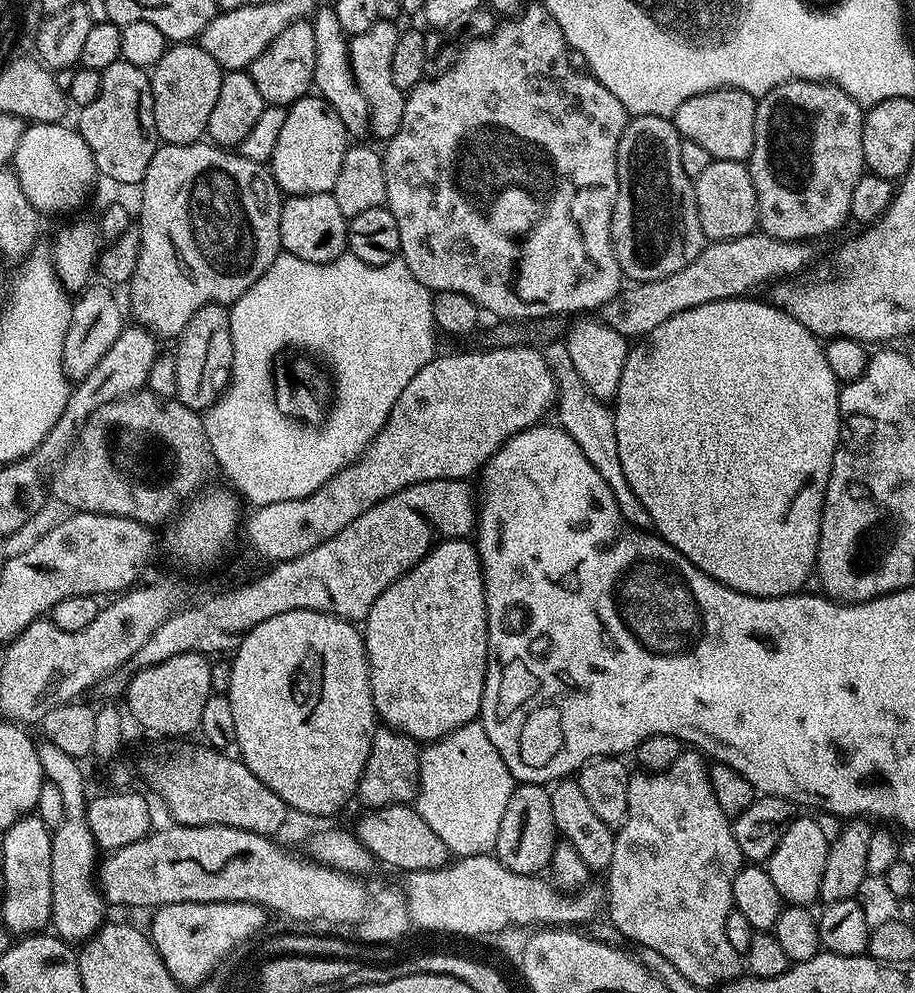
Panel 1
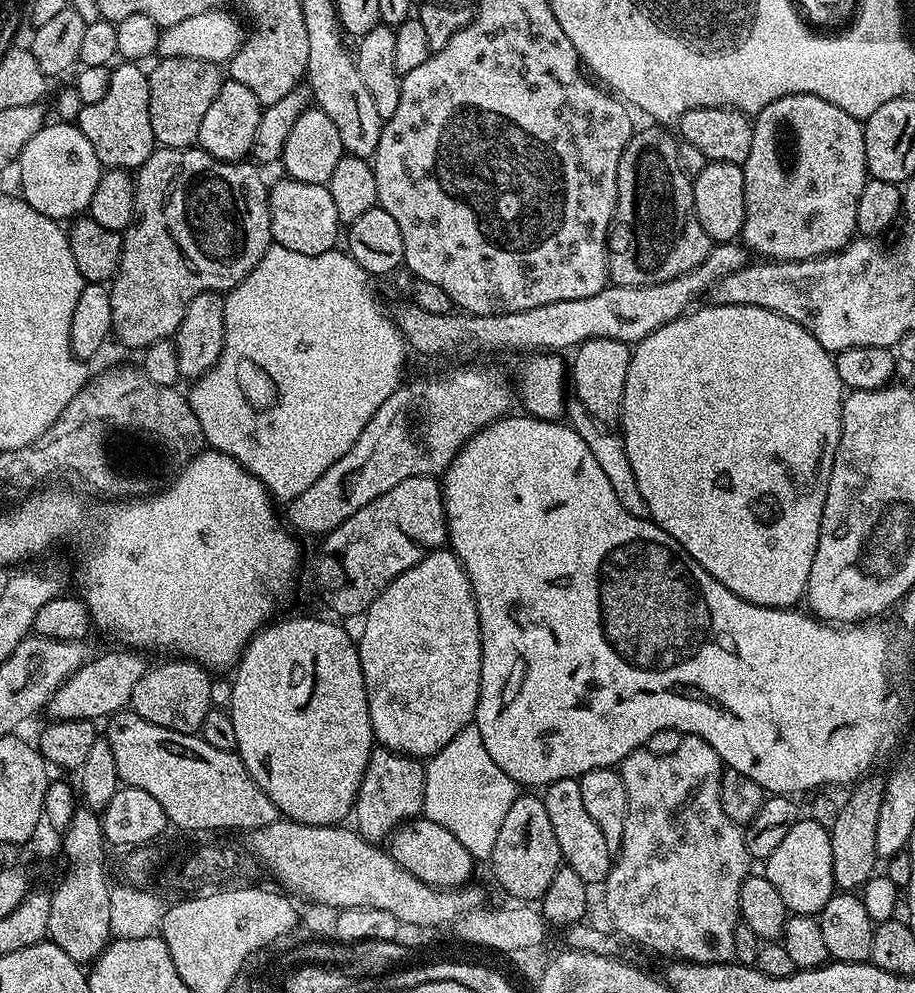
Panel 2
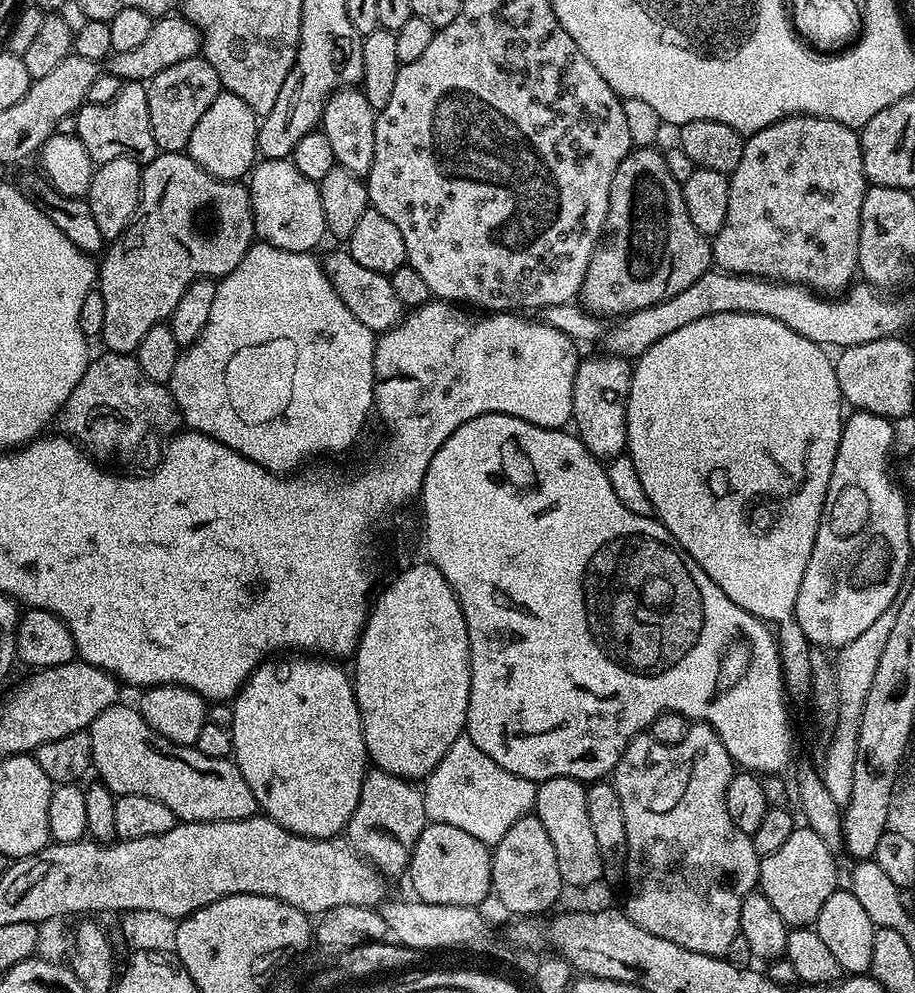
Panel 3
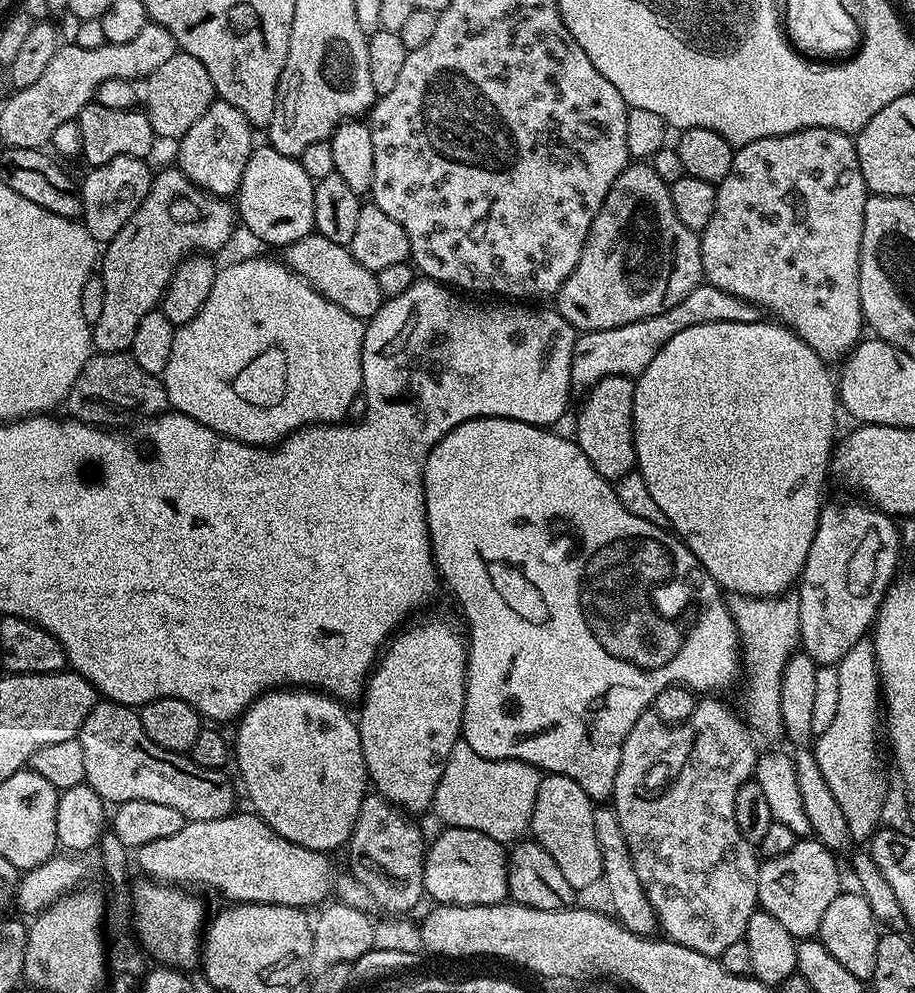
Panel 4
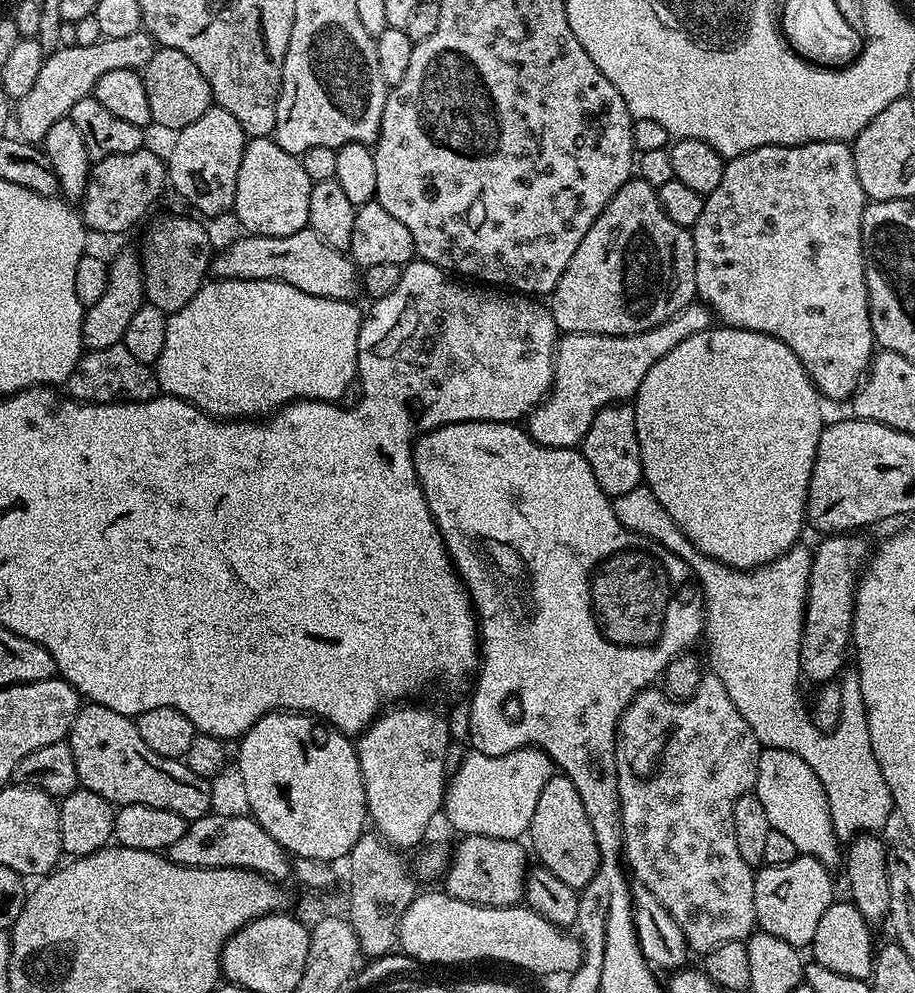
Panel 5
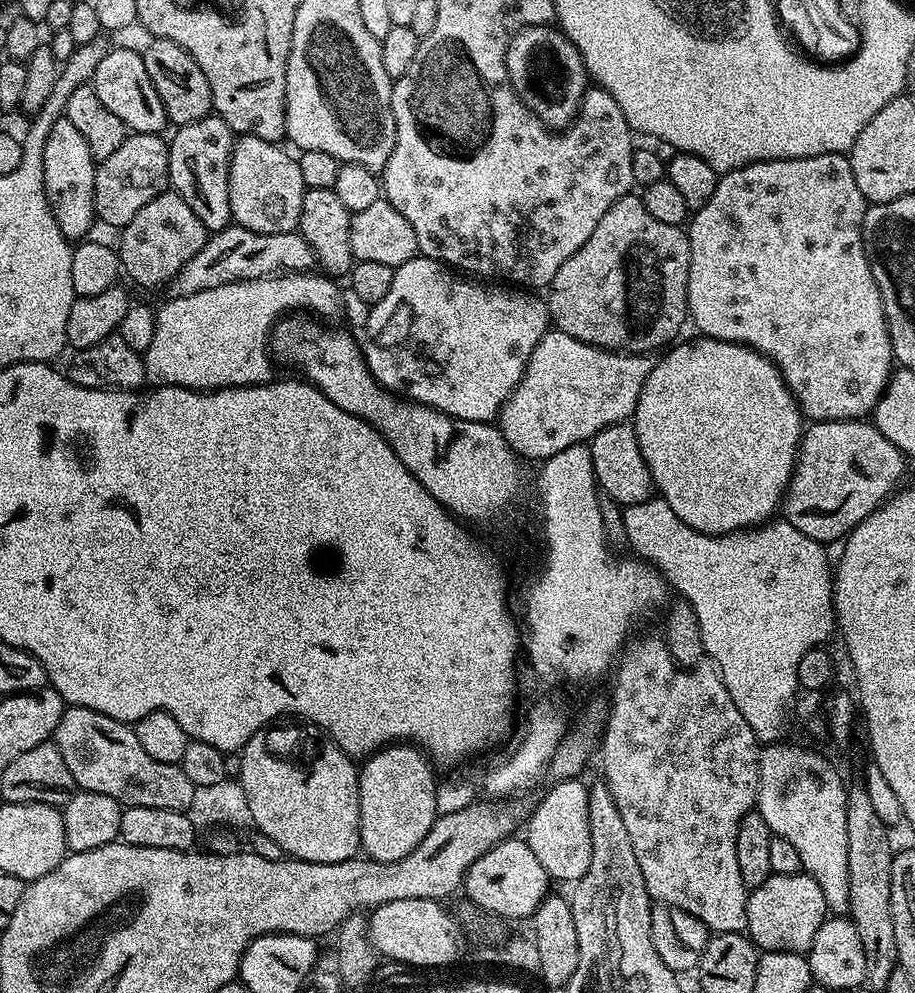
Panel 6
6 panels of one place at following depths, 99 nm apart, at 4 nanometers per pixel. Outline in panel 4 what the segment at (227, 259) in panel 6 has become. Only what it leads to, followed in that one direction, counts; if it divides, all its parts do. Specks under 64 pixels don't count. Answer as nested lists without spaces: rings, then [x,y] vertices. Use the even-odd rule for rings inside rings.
[[[313,230],[306,238],[298,238],[298,242],[287,245],[283,252],[283,263],[334,306],[342,306],[342,310],[354,314],[354,318],[367,322],[384,305],[386,298],[378,286],[376,273],[359,264],[345,245],[330,242],[330,238]]]

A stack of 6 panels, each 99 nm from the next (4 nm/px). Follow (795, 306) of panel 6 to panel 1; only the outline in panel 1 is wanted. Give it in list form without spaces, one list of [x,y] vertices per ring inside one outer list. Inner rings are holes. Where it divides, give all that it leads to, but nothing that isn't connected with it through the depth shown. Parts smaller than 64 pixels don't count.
[[[791,80],[780,84],[774,90],[770,90],[764,96],[759,97],[756,106],[756,141],[752,155],[746,163],[748,173],[754,182],[754,190],[758,198],[759,231],[765,232],[779,240],[815,241],[815,236],[824,236],[827,232],[836,232],[844,223],[849,223],[852,211],[850,210],[850,198],[854,195],[854,186],[858,186],[861,176],[865,175],[864,151],[862,150],[862,130],[864,129],[865,109],[857,100],[850,98],[846,90],[842,90],[837,84],[830,84],[822,80]]]

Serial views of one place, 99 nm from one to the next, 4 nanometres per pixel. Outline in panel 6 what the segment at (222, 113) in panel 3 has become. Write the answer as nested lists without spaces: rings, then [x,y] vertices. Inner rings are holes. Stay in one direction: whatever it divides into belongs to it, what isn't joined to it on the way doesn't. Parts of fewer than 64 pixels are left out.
[[[215,114],[198,118],[198,122],[181,124],[175,129],[168,146],[168,182],[171,191],[178,193],[198,214],[209,233],[221,232],[233,223],[230,210],[230,158],[234,133],[226,122]]]

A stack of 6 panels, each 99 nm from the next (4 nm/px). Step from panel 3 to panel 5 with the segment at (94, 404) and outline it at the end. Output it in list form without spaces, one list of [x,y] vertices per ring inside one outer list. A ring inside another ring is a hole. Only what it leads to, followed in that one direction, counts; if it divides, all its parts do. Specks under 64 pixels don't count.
[[[118,343],[102,350],[85,351],[78,366],[74,366],[74,374],[70,374],[66,391],[71,399],[83,400],[85,404],[115,404],[130,400],[151,400],[160,392],[160,384],[149,365],[138,362],[138,358],[134,358],[134,354],[130,354],[123,343]]]

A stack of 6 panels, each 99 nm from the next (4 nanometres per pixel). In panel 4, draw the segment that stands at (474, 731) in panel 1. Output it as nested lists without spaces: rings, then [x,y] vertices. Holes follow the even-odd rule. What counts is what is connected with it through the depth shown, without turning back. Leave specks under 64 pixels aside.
[[[457,742],[446,758],[432,808],[449,828],[478,830],[501,842],[516,842],[529,831],[541,779],[540,769],[526,762],[482,758],[468,744]]]

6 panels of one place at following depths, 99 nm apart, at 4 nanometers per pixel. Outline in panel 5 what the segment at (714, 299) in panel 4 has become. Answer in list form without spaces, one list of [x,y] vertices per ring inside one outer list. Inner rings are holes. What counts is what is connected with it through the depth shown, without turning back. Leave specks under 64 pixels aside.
[[[688,304],[674,318],[633,336],[603,336],[570,332],[559,337],[555,350],[551,392],[526,416],[526,431],[542,446],[576,448],[590,430],[590,422],[608,404],[628,402],[642,386],[642,378],[650,374],[650,366],[678,342],[686,342],[694,334],[713,327],[714,313],[707,304]]]

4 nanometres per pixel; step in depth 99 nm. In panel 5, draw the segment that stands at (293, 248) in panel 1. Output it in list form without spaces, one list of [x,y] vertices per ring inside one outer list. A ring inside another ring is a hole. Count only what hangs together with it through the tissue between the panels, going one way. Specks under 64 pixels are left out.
[[[266,136],[249,139],[244,146],[242,166],[238,166],[234,216],[240,219],[243,231],[253,236],[298,234],[298,230],[308,227],[312,186],[299,159],[282,150],[275,139]]]

